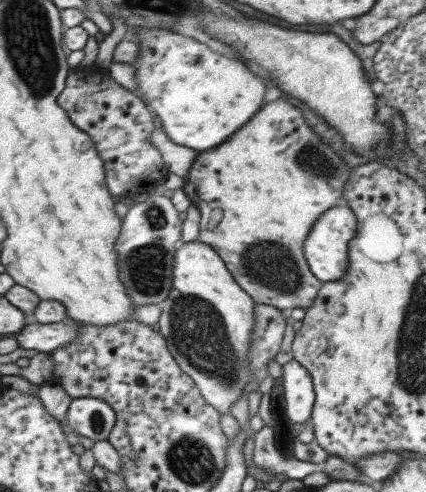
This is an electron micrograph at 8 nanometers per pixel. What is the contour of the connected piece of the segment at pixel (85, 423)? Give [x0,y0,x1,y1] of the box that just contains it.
[65,397,116,441]

